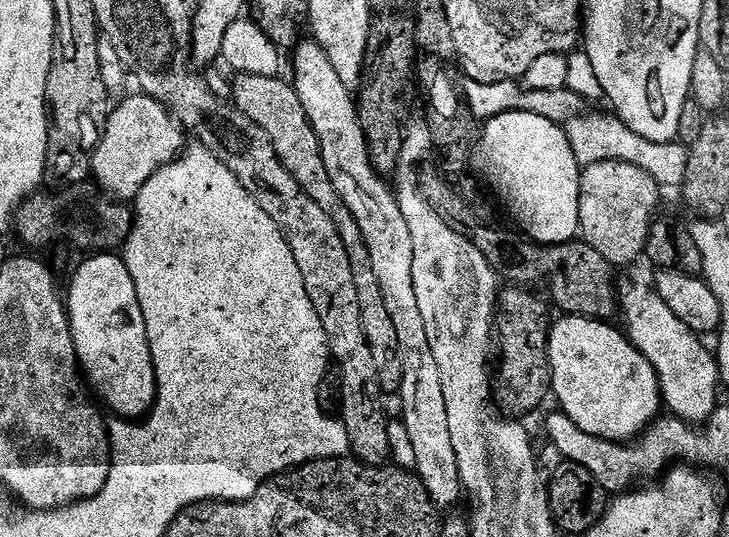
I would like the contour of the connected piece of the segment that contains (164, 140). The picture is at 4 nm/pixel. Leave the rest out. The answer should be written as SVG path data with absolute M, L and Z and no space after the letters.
M125 95L120 105L108 114L108 125L92 155L92 176L100 183L101 193L120 202L132 199L148 184L159 168L167 169L185 151L186 133L172 113L153 96Z

